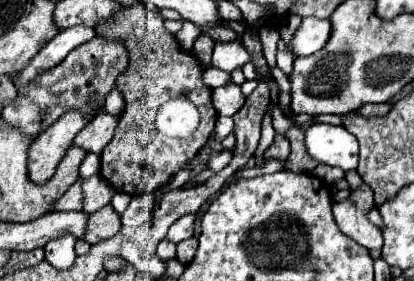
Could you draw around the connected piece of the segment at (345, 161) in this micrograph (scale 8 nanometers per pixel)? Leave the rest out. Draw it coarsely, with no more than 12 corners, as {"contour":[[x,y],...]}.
{"contour":[[343,125],[305,129],[319,163],[355,169],[357,139]]}

